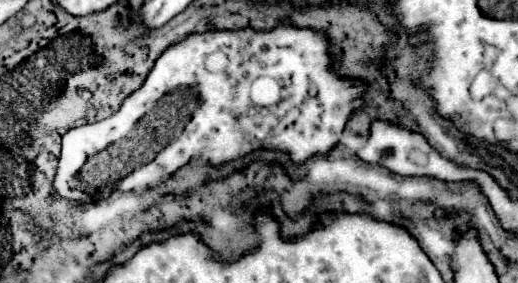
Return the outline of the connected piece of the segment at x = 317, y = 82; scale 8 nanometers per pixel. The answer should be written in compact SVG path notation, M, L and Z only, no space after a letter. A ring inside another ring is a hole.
M279 21L269 31L255 31L247 27L235 31L213 29L205 33L191 33L161 53L143 87L131 93L115 115L99 123L71 129L63 135L63 149L53 189L57 195L71 201L95 201L109 197L115 187L121 191L155 187L173 171L187 165L195 155L201 155L215 165L243 157L259 147L285 151L295 163L303 163L317 153L327 153L339 143L341 129L355 109L367 105L367 81L339 75L335 71L339 61L341 59L331 51L331 41L321 29L297 27L291 21ZM263 75L277 79L281 85L281 101L271 107L253 107L249 101L249 87ZM179 89L187 89L189 93L181 99L165 99L167 95L175 95Z

